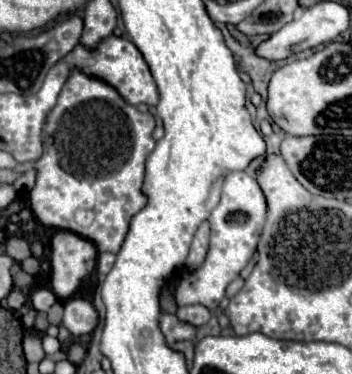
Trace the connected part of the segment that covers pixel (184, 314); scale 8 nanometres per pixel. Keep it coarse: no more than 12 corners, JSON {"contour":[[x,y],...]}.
{"contour":[[204,305],[178,307],[176,317],[192,327],[210,319]]}

